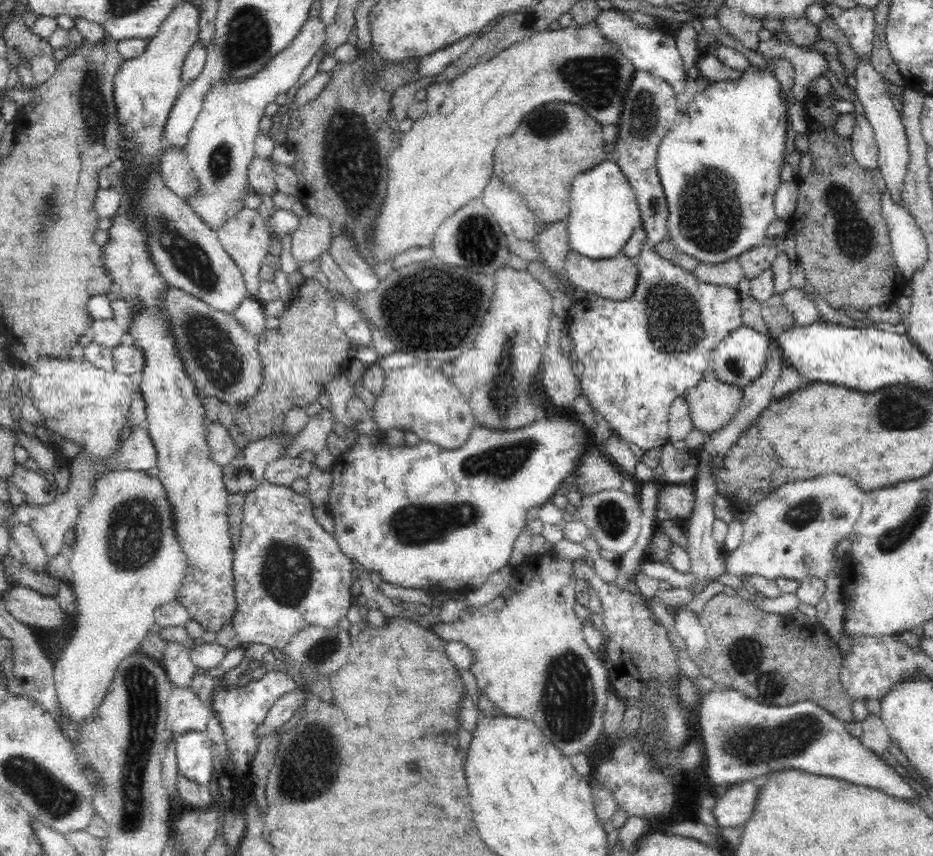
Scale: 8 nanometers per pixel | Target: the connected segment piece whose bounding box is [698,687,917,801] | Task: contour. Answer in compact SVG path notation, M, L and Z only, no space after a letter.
M715 687L714 690L706 691L701 693L702 697L699 700L698 706L698 726L700 726L700 734L702 734L704 754L706 754L706 762L708 762L708 776L711 782L714 784L734 784L734 782L744 782L744 781L758 781L763 778L768 772L774 772L782 769L798 769L811 775L816 776L827 776L834 777L835 779L840 779L843 781L848 781L852 784L857 784L858 786L879 789L885 792L887 795L898 799L904 800L914 800L917 798L914 796L914 790L904 781L902 778L886 761L883 761L881 757L876 754L872 749L868 748L866 745L862 744L862 741L855 737L848 729L848 725L838 720L838 717L830 714L825 708L818 706L814 701L800 701L798 704L791 704L790 706L764 706L764 704L758 704L758 702L748 698L742 693L735 691L734 689L726 689L722 687Z

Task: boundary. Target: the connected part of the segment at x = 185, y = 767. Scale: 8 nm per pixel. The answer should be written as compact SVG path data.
M189 731L176 737L177 765L179 772L202 785L215 779L213 774L213 748L204 732Z

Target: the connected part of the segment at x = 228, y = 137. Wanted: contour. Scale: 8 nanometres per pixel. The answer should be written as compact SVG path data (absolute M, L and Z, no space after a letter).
M315 17L308 19L303 26L300 34L286 48L284 52L273 56L273 59L256 74L253 74L249 79L243 80L241 83L220 83L208 91L203 104L202 111L196 117L196 120L190 129L190 134L186 138L186 144L183 151L187 154L187 161L190 163L196 179L198 179L198 188L194 192L194 196L190 196L186 201L186 205L190 205L190 209L196 213L198 219L210 227L212 231L216 231L227 222L233 219L244 207L244 198L247 197L249 186L248 182L248 167L255 156L255 138L258 133L259 123L261 118L266 116L265 109L274 102L278 94L287 92L298 82L298 78L308 62L314 58L318 49L325 44L327 26L322 22L322 19Z

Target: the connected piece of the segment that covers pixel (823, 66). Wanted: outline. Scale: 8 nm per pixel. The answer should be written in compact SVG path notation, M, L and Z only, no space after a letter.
M771 38L766 42L760 42L756 52L765 59L770 57L784 58L792 63L795 72L792 96L799 101L811 96L810 80L816 76L823 76L824 70L828 70L828 64L819 51L807 52L793 43L779 44L777 40Z

